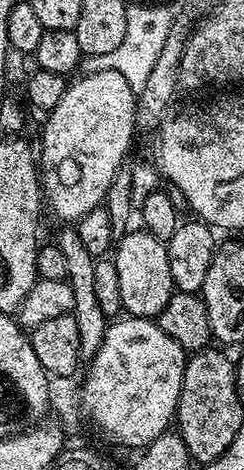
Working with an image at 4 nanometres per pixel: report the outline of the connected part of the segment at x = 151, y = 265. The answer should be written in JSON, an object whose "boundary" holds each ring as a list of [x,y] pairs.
{"boundary":[[[146,231],[138,232],[127,233],[120,241],[118,238],[113,249],[113,260],[121,286],[121,303],[130,316],[155,319],[161,311],[165,311],[165,303],[169,303],[171,294],[176,292],[176,288],[173,275],[169,271],[166,244]]]}

